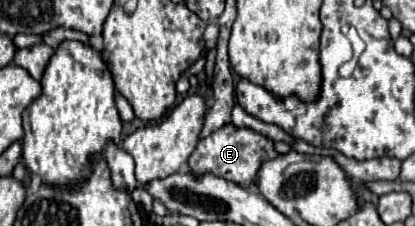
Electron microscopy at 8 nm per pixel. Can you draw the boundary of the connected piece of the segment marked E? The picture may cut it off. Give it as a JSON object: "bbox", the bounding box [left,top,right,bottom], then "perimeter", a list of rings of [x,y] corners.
{"bbox":[189,125,279,187],"perimeter":[[[223,125],[221,129],[213,131],[209,137],[199,139],[197,149],[193,151],[193,155],[189,157],[189,169],[195,175],[203,175],[203,173],[213,173],[215,177],[233,181],[241,187],[255,187],[255,179],[257,179],[257,171],[259,167],[269,161],[275,159],[279,153],[275,151],[275,143],[253,131],[253,129],[239,129],[235,125]]]}

